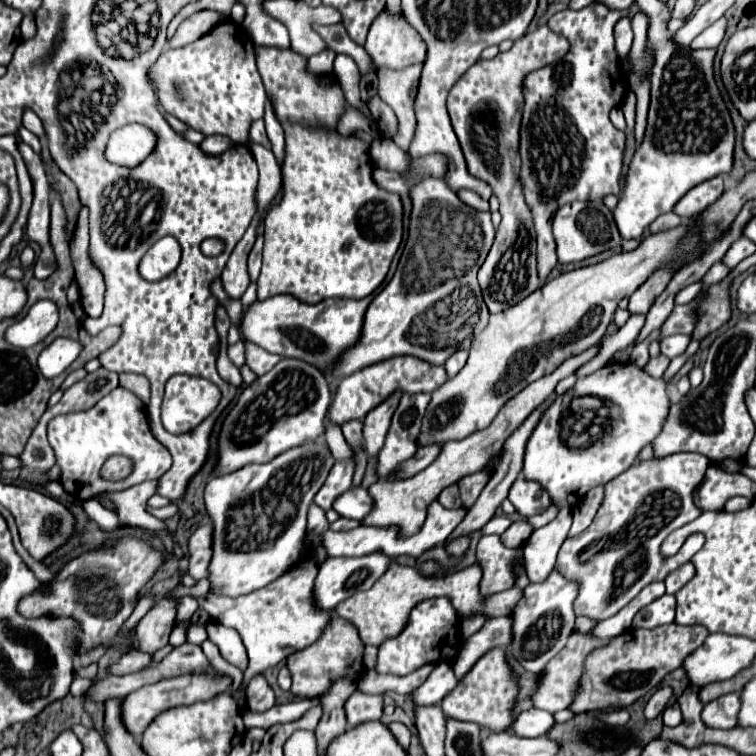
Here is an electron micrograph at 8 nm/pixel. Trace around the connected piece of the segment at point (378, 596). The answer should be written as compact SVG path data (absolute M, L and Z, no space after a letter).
M392 559L390 567L386 569L386 573L368 591L354 593L352 597L348 597L342 603L338 603L334 611L336 611L336 615L340 615L342 619L350 621L358 629L358 635L360 635L360 639L366 645L378 647L386 637L390 637L390 619L392 619L392 615L406 615L406 605L418 605L418 601L422 601L422 599L450 597L454 609L458 611L458 615L462 619L468 619L474 613L482 613L486 617L498 617L498 613L506 613L508 607L518 603L522 589L517 586L502 591L498 595L482 597L479 589L481 578L482 569L478 563L458 571L454 575L422 577L422 575L418 575L418 571L414 567L400 565L398 561Z

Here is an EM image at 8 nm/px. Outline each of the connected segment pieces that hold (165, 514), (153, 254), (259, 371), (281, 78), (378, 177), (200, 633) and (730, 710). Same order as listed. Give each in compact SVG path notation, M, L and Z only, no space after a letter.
M172 502L170 505L167 505L166 507L162 507L162 508L151 508L151 507L147 506L147 511L150 514L152 514L156 518L163 520L163 521L173 517L174 510L175 510L175 514L178 513L178 511L179 511L177 502L175 502L175 503Z
M162 237L162 241L156 241L140 261L140 275L146 281L158 281L178 267L180 255L180 243L174 237Z
M246 343L246 365L250 365L250 369L258 377L264 375L264 373L268 373L278 361L280 361L278 355L272 355L268 351L262 351L262 347L258 347L258 345Z
M256 47L256 61L258 71L262 75L262 81L266 85L266 93L274 103L276 117L280 121L294 121L294 123L306 123L306 125L322 125L322 127L336 127L338 119L342 117L342 111L346 107L342 89L338 83L332 83L330 87L324 87L320 79L306 71L306 57L294 53L292 49L280 51L274 47Z
M374 169L374 181L378 181L378 185L382 185L388 191L400 193L402 199L410 199L410 195L408 195L410 187L402 177L398 177L398 173L386 171L386 169Z
M190 625L188 629L188 641L190 643L204 643L208 639L208 633L206 633L206 627L200 627L200 625Z
M728 693L704 705L702 721L706 727L712 729L732 729L736 727L738 709L740 709L738 693Z

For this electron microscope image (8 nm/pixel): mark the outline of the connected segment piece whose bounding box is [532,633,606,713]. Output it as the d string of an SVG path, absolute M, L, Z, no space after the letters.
M572 633L568 637L568 643L562 649L562 653L558 653L558 657L548 661L546 667L538 673L536 691L532 693L534 707L544 709L548 713L556 713L570 705L570 701L574 699L574 685L578 685L578 673L582 673L582 659L586 659L586 653L590 653L590 649L594 649L594 645L606 645L606 641L592 641L592 637L586 633L584 635Z

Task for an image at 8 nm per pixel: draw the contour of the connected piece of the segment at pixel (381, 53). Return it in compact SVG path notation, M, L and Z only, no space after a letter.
M388 11L380 13L372 23L366 39L374 67L406 67L414 61L426 59L426 43L420 35L406 25L404 17L390 17Z

